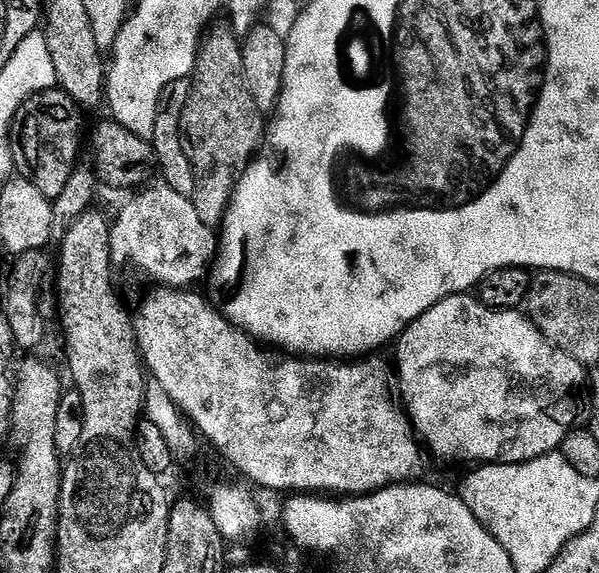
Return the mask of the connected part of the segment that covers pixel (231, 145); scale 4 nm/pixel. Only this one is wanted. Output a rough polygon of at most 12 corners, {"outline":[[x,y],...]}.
{"outline":[[226,25],[179,112],[199,219],[222,224],[267,128]]}

